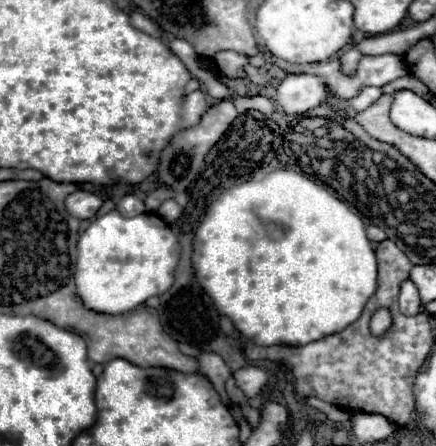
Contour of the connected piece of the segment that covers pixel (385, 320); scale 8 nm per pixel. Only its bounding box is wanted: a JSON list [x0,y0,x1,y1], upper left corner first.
[371,308,391,336]

